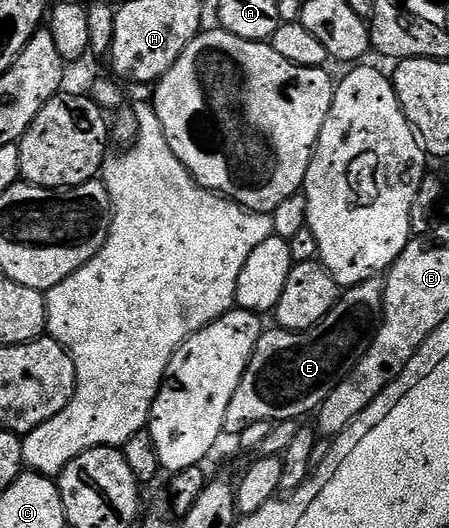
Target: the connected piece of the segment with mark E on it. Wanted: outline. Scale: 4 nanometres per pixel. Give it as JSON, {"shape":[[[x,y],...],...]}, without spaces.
{"shape":[[[375,277],[368,281],[360,281],[355,287],[345,288],[340,295],[340,305],[335,307],[307,331],[283,331],[281,329],[263,330],[258,344],[254,346],[252,357],[244,369],[244,377],[240,377],[240,385],[236,385],[236,393],[232,393],[232,402],[228,405],[228,413],[224,413],[223,432],[227,436],[236,437],[248,429],[248,425],[256,425],[256,421],[283,423],[289,419],[301,420],[301,415],[317,412],[322,403],[340,385],[343,375],[352,373],[352,369],[364,357],[364,353],[372,345],[378,326],[382,323],[384,313],[384,283]]]}

